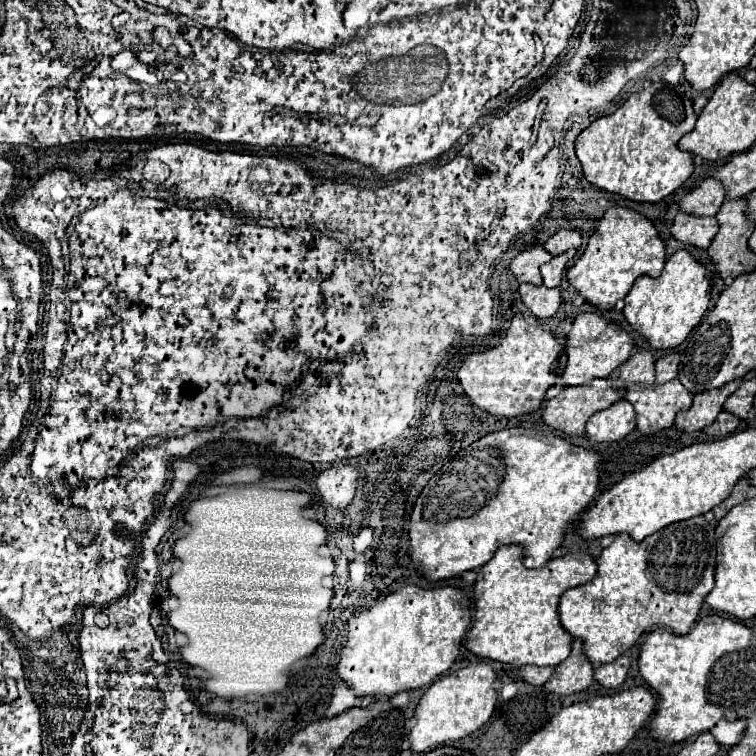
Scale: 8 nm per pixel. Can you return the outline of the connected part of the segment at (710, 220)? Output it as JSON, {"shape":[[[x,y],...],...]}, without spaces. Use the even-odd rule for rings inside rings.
{"shape":[[[680,211],[672,225],[672,235],[678,241],[690,243],[694,247],[708,247],[714,235],[718,233],[718,221],[716,217],[698,217],[698,215],[686,215]]]}

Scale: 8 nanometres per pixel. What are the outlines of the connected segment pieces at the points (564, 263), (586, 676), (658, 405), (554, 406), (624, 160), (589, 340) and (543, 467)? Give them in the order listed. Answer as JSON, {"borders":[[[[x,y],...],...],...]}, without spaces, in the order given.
{"borders":[[[[570,249],[570,251],[566,251],[566,253],[558,255],[558,257],[552,257],[548,263],[544,263],[544,265],[540,267],[546,287],[560,287],[564,275],[566,275],[566,269],[568,269],[568,265],[572,263],[574,255],[576,255],[576,249]]],[[[574,639],[568,659],[556,667],[554,675],[546,681],[544,687],[558,695],[572,695],[590,687],[592,683],[594,683],[594,667],[590,661],[586,661],[582,639]]],[[[672,379],[662,385],[630,387],[624,399],[628,399],[638,413],[638,429],[642,433],[654,433],[670,427],[676,413],[692,405],[692,397],[692,391],[686,391],[678,379]]],[[[594,379],[590,387],[566,387],[554,399],[544,401],[544,421],[564,433],[584,433],[586,421],[600,409],[610,407],[624,397],[624,391],[614,391],[612,379]]],[[[646,89],[638,91],[614,113],[592,121],[590,127],[578,135],[576,155],[582,163],[582,171],[592,185],[604,191],[618,193],[632,201],[658,203],[676,191],[694,171],[692,155],[680,151],[678,141],[694,129],[696,119],[692,103],[686,103],[686,115],[682,115],[678,123],[670,123],[670,119],[662,119],[662,115],[654,111],[654,103],[650,103]]],[[[584,311],[580,313],[572,329],[566,337],[566,369],[562,371],[562,383],[564,385],[586,385],[592,377],[608,377],[620,363],[624,363],[630,357],[630,351],[634,349],[634,335],[626,331],[626,327],[618,323],[606,321],[596,311]]],[[[504,429],[504,431],[494,431],[494,433],[488,433],[484,435],[482,439],[478,439],[472,447],[466,447],[458,459],[454,461],[454,467],[442,467],[438,471],[438,475],[434,475],[426,487],[422,489],[420,497],[418,497],[418,503],[414,505],[414,511],[412,511],[412,517],[410,517],[410,557],[412,561],[416,563],[422,563],[420,569],[422,569],[422,575],[430,581],[440,581],[440,579],[450,579],[450,577],[458,577],[462,575],[464,571],[470,571],[470,569],[480,569],[486,561],[490,561],[492,553],[500,547],[500,545],[512,545],[512,543],[520,543],[526,547],[526,561],[524,565],[534,569],[534,567],[542,567],[546,565],[550,559],[552,559],[552,553],[562,545],[564,537],[566,537],[566,531],[568,527],[584,513],[584,509],[590,505],[590,501],[598,495],[598,483],[600,483],[600,453],[594,451],[594,449],[584,449],[580,445],[572,445],[570,441],[566,441],[564,437],[560,435],[554,435],[554,433],[548,433],[546,437],[544,435],[528,435],[526,431],[520,431],[520,429]]]]}

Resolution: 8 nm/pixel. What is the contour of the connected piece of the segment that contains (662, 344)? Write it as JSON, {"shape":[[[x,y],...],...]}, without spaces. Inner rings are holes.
{"shape":[[[676,251],[664,265],[660,277],[640,275],[624,299],[626,321],[648,339],[654,349],[674,349],[702,321],[710,305],[710,265],[700,263],[690,251]]]}

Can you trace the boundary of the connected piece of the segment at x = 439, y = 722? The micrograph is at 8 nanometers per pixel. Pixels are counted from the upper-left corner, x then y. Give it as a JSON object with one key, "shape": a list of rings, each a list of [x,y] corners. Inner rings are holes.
{"shape":[[[470,663],[464,669],[444,675],[442,679],[434,681],[426,693],[422,695],[416,707],[416,727],[410,731],[410,749],[416,753],[424,753],[434,749],[436,745],[462,739],[476,729],[480,729],[492,717],[496,707],[496,689],[494,683],[498,681],[496,671],[490,663]]]}

